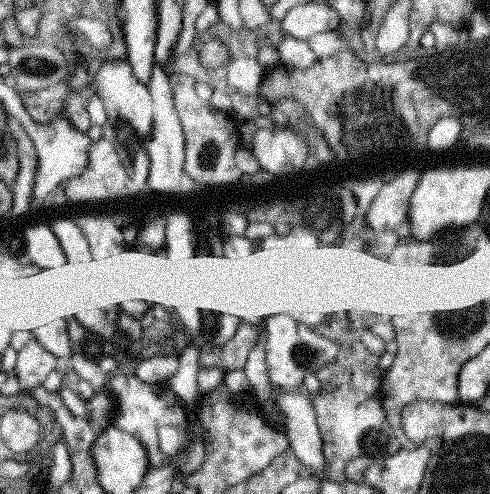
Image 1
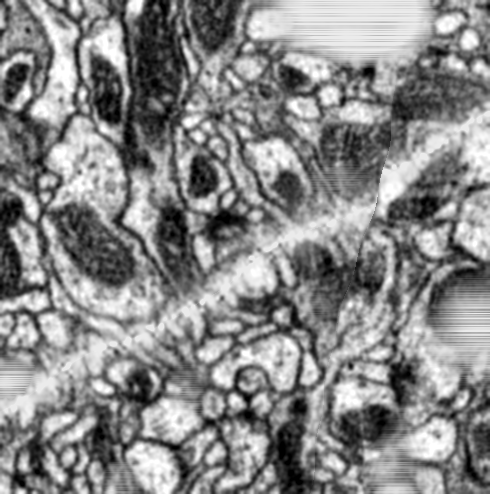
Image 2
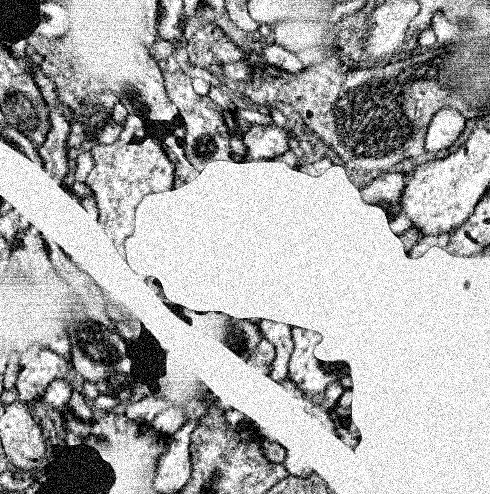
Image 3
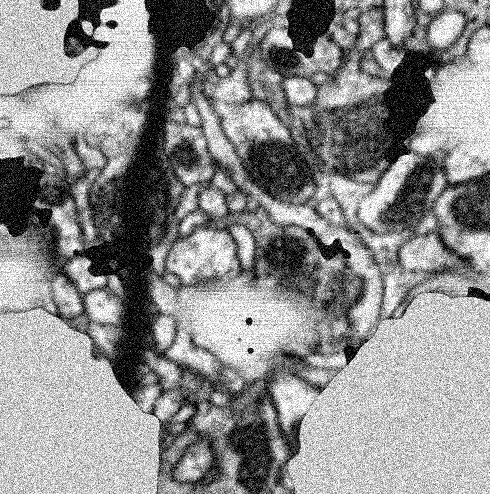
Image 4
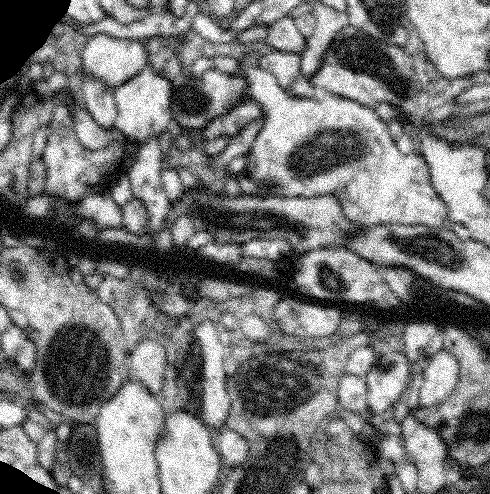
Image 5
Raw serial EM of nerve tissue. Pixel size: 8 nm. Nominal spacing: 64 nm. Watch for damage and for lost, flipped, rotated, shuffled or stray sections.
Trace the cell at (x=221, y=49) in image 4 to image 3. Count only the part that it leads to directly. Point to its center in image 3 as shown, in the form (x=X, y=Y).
(x=237, y=10)

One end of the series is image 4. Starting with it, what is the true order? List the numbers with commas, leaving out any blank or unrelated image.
4, 2, 5, 1, 3

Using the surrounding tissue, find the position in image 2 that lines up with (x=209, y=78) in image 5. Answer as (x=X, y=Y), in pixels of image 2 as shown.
(x=110, y=375)

